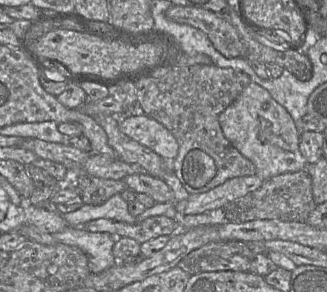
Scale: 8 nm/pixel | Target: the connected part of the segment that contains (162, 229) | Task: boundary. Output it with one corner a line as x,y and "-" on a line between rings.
164,215
149,217
133,224
101,218
89,221
84,228
89,232
107,232
132,238
140,244
162,235
172,236
180,230
175,219

